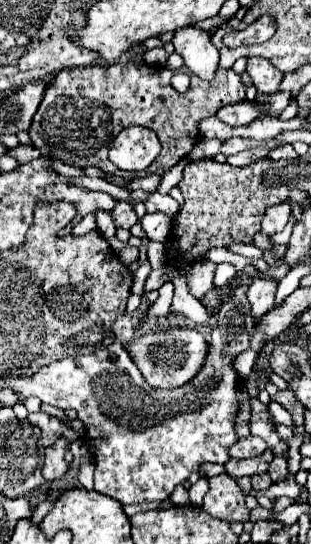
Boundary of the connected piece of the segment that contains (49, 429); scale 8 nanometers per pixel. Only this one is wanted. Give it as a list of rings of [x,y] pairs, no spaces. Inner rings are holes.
[[[38,413],[38,415],[29,414],[27,419],[32,425],[40,429],[40,442],[44,447],[52,445],[52,443],[58,439],[58,435],[66,435],[70,441],[76,439],[76,433],[74,433],[70,427],[66,427],[64,423],[60,423],[57,418],[52,418],[46,414],[40,415],[40,413]],[[58,425],[62,425],[62,427],[58,427]]]

